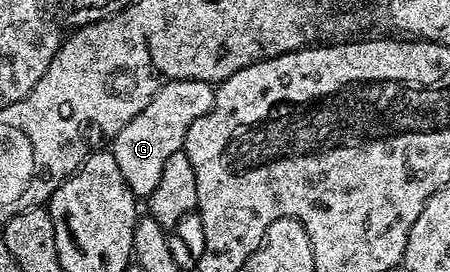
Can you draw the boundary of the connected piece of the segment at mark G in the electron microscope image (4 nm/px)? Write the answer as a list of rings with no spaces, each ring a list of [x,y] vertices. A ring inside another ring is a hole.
[[[194,79],[165,83],[155,93],[155,97],[151,97],[147,109],[123,125],[112,141],[111,150],[115,161],[119,161],[119,173],[123,173],[125,183],[134,195],[147,197],[155,185],[159,185],[159,176],[163,173],[167,157],[184,148],[187,129],[191,129],[194,121],[199,121],[203,113],[213,108],[214,90],[214,84]]]

